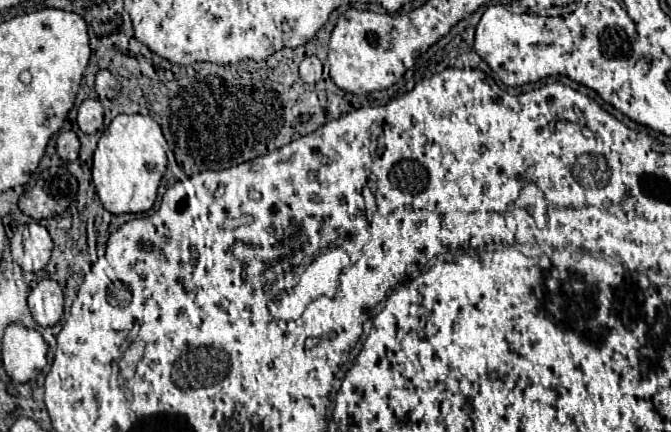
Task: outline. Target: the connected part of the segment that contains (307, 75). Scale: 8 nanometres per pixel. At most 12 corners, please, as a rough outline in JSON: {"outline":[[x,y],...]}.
{"outline":[[316,55],[300,63],[300,77],[316,83],[322,77],[322,63]]}

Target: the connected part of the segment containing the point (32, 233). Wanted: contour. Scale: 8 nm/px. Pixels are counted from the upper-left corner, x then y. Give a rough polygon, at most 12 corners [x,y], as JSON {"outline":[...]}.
{"outline":[[38,221],[18,225],[10,249],[24,271],[40,271],[52,239]]}

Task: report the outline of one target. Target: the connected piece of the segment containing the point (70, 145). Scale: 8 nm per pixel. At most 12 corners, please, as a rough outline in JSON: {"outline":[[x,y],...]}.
{"outline":[[74,131],[58,135],[56,151],[64,161],[78,159]]}

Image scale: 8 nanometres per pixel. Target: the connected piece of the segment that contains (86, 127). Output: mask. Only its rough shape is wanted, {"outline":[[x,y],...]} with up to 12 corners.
{"outline":[[84,99],[78,107],[78,127],[96,133],[102,127],[102,103]]}

